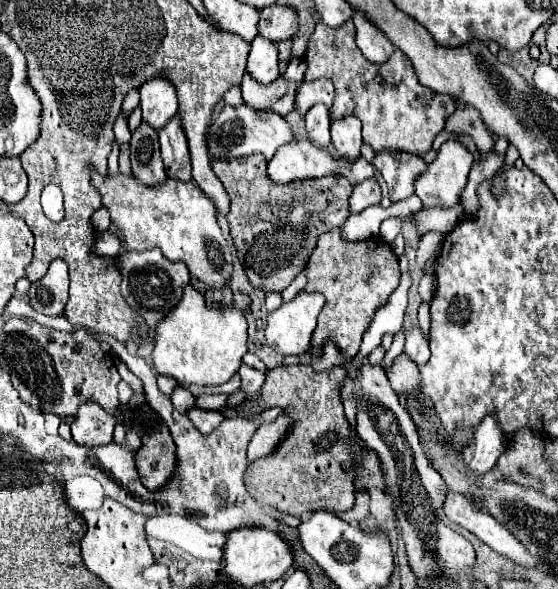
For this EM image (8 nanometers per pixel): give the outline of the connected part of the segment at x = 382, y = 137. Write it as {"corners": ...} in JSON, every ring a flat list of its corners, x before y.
{"corners":[[346,21,336,29,318,23,304,59,308,65,306,81,328,77,336,85,330,117,336,119,340,115,356,115,362,121,364,143,372,145,376,153,386,149,418,155,432,149,434,137,444,129,448,107,450,113,456,109,456,99,452,99,452,95,440,95,418,83,410,59,400,49,396,49,390,59,380,65,368,63,368,59,364,59,362,51,356,47,352,21]]}

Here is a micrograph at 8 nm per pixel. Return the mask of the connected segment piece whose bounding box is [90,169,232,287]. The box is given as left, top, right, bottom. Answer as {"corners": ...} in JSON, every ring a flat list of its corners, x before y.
{"corners":[[96,169,90,173,90,181,92,185,100,191,102,195,102,205,110,211,110,221,116,225,118,233,116,237,120,239,120,253,116,255,118,267,120,267,120,255,128,253,128,251,144,251,144,249,152,249,152,247,160,247,162,255,170,261,184,261,190,269,190,273,194,277,198,277,200,281,204,281,208,287,222,287,224,283,230,281,230,273,232,273,232,255,230,255,230,247,220,231,220,225,216,221,216,207,212,203,212,199,206,197,206,193,196,187,196,183,188,181,180,181,180,179,172,179,168,177,164,183,158,185,144,185,140,183,134,175,100,175]]}

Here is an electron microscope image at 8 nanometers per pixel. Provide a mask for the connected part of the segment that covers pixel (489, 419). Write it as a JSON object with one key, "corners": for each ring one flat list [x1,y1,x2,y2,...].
{"corners":[[486,415,474,431,472,443,468,443,464,449,464,463,476,475,484,475,496,465,496,459,506,451,506,445,508,439,504,431,500,431,496,415]]}

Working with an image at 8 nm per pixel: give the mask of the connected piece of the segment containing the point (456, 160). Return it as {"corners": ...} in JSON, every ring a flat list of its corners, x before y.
{"corners":[[460,141,442,143,438,155,428,169,416,179,418,197,424,207,452,207,460,201,468,171,474,163,472,153]]}

